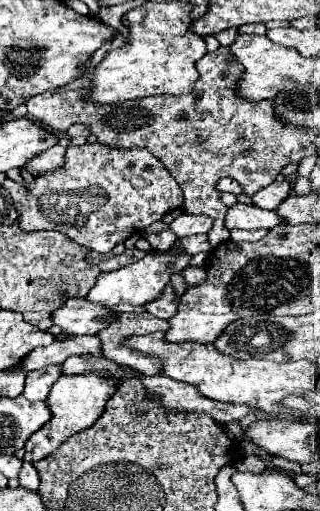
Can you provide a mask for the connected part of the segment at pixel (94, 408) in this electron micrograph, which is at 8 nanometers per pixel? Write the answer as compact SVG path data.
M84 373L84 375L62 375L50 389L48 393L48 399L46 399L46 405L52 413L52 419L40 427L38 431L34 431L24 449L26 449L26 455L24 455L24 461L40 461L44 457L48 457L50 453L54 453L68 437L72 437L74 433L78 431L84 431L88 427L92 427L96 423L96 419L102 415L104 411L104 405L106 401L112 397L112 393L116 391L116 385L100 375L100 373Z

